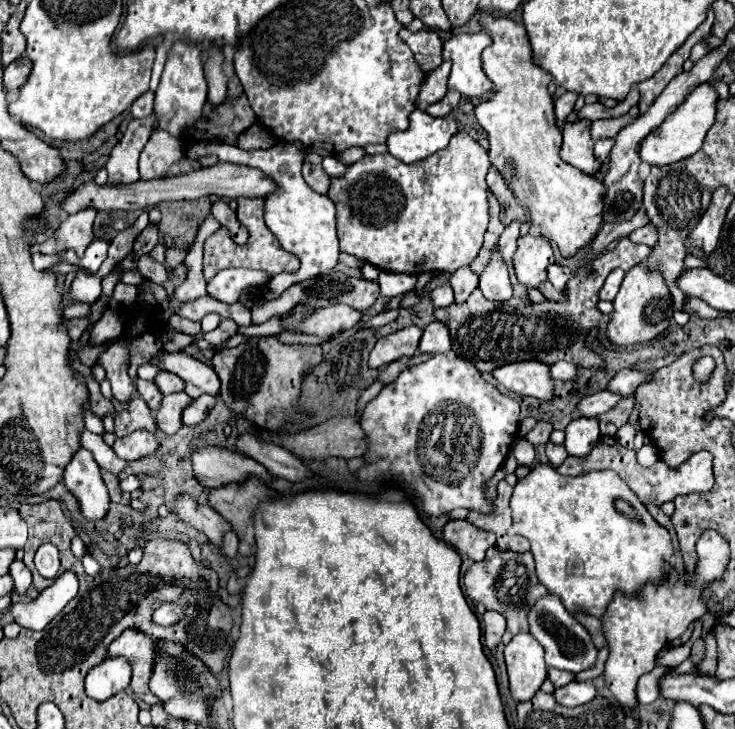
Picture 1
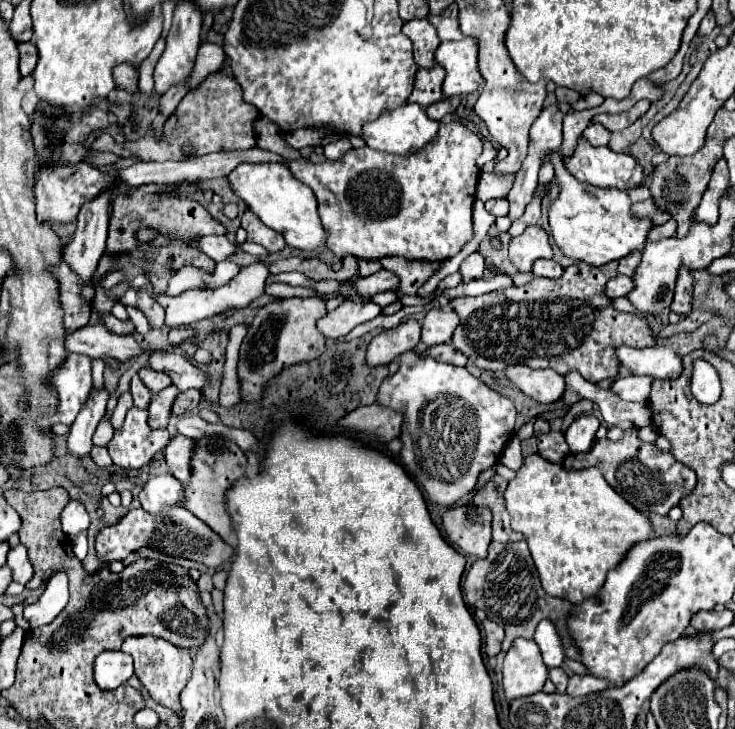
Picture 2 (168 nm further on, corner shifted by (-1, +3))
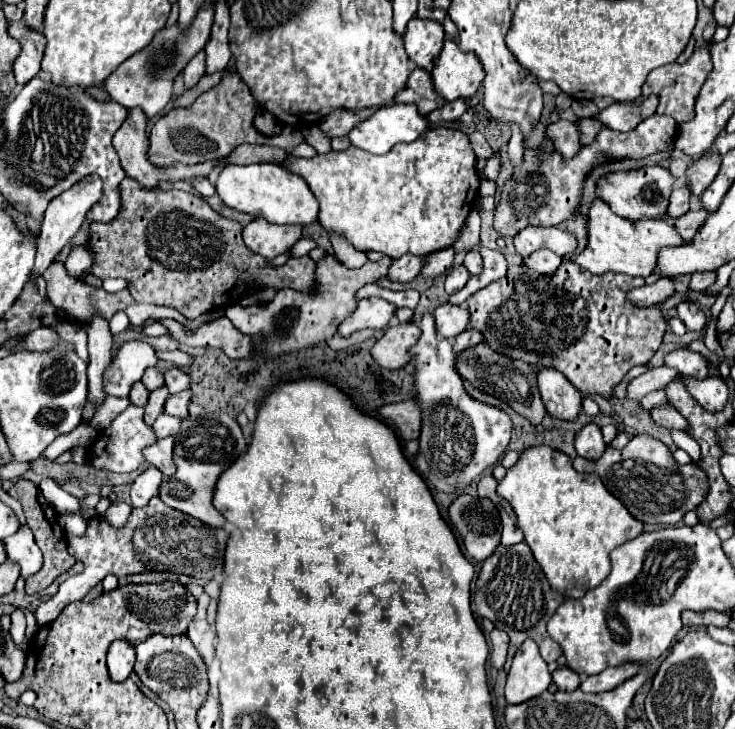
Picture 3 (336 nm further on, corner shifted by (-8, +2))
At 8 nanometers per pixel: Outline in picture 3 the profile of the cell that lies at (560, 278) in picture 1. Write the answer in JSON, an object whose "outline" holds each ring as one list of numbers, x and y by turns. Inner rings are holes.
{"outline":[[540,249,536,253,530,253,526,259,524,259,524,265,536,273,542,273,542,275,550,275,558,269,558,265,562,263,562,257,558,257,556,253,548,251,548,249]]}

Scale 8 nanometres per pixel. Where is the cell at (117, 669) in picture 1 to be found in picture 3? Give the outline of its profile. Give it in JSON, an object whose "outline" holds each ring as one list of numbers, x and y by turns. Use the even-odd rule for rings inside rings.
{"outline":[[114,641,108,647,108,671,112,681,124,681,132,673,134,667,134,647,128,641]]}

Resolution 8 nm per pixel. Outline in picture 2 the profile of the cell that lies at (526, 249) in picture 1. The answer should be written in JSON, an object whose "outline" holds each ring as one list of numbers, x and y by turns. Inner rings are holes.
{"outline":[[529,226,521,236,509,242,509,260,519,272,531,272,533,262,539,258,551,258,549,236,539,226]]}

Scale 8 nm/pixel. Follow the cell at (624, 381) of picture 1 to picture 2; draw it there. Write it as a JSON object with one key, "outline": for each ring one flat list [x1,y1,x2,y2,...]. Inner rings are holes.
{"outline":[[619,346,617,358,635,376,653,376,655,380,673,380,681,374,681,358,669,346,629,348]]}

